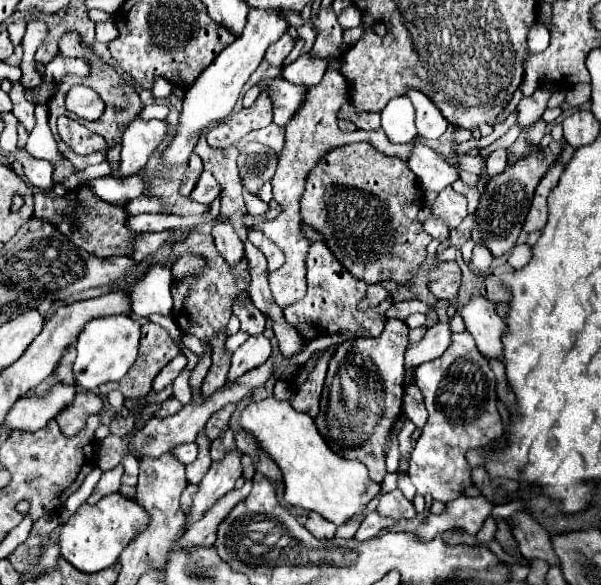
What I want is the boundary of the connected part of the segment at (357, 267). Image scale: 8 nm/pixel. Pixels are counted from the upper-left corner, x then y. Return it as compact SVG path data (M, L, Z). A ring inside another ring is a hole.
M356 142L340 146L328 152L308 174L306 190L300 200L300 218L302 224L314 228L322 234L322 240L330 252L346 266L346 270L366 284L378 284L386 280L408 282L426 260L426 246L432 242L432 236L424 232L418 222L418 210L422 208L424 192L418 184L416 174L400 158L390 158L378 152L368 142Z

